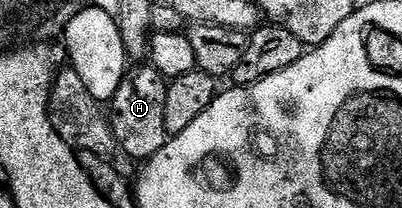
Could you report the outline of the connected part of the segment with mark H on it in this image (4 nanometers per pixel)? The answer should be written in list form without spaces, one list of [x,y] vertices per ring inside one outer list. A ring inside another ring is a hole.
[[[135,66],[124,76],[117,94],[109,102],[111,132],[119,143],[119,148],[127,156],[138,162],[146,162],[167,145],[168,134],[165,130],[165,94],[168,81],[150,66]]]

